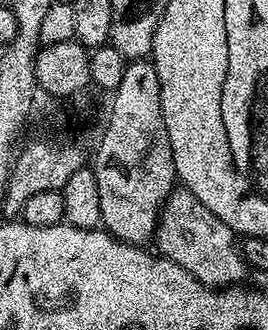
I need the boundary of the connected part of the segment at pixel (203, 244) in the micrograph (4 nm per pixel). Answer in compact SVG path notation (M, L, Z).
M183 188L173 189L164 201L160 220L156 224L155 242L155 249L161 258L169 258L186 268L186 272L193 274L204 286L227 288L243 283L244 273L250 270L235 232L222 224L222 220L218 220L218 216L214 216L214 212L210 212L202 200L198 200L198 196Z

